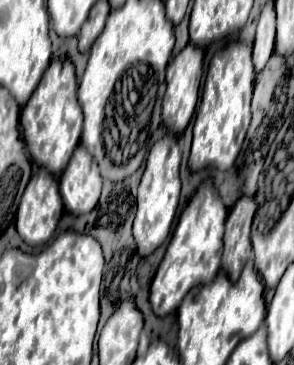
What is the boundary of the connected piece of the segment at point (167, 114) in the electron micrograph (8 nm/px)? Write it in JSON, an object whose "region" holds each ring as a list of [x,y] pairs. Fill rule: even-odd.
{"region":[[[188,44],[168,64],[168,88],[162,102],[162,118],[166,128],[174,134],[182,134],[194,116],[202,82],[202,62],[204,52]]]}

